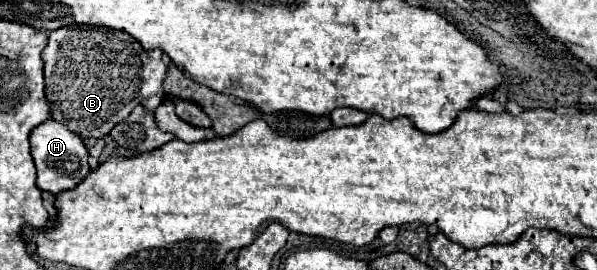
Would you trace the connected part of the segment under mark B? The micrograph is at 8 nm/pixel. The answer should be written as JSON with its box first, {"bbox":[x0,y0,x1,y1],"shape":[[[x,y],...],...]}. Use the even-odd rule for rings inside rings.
{"bbox":[42,25,166,137],"shape":[[[68,25],[48,33],[48,45],[42,53],[44,79],[46,79],[46,99],[50,103],[52,119],[64,123],[70,131],[80,137],[106,137],[116,123],[126,119],[136,105],[154,111],[164,101],[164,77],[166,65],[162,61],[160,49],[144,49],[126,31],[116,31],[96,25]]]}

